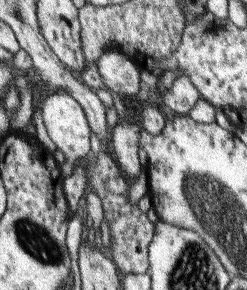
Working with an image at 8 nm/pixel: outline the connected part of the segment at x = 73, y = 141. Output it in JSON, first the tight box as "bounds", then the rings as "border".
{"bounds":[42,92,91,178],"border":[[[64,92],[46,96],[42,107],[42,116],[47,133],[57,146],[57,153],[66,157],[66,160],[60,160],[59,167],[65,178],[69,177],[73,173],[77,160],[83,160],[87,154],[91,153],[91,128],[87,116],[80,103]]]}

